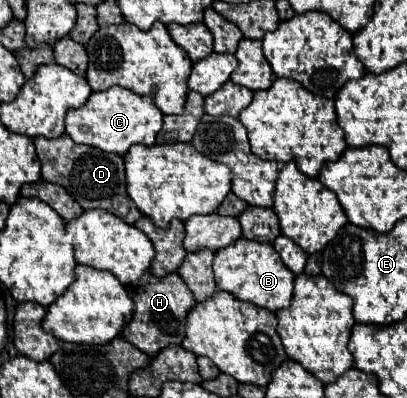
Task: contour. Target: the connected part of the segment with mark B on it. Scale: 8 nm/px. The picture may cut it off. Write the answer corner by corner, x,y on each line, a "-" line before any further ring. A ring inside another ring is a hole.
238,238
230,246
214,252
212,268
214,268
218,290
226,290
242,302
252,302
270,312
282,310
290,304
292,288
294,288
294,274
282,264
272,244

